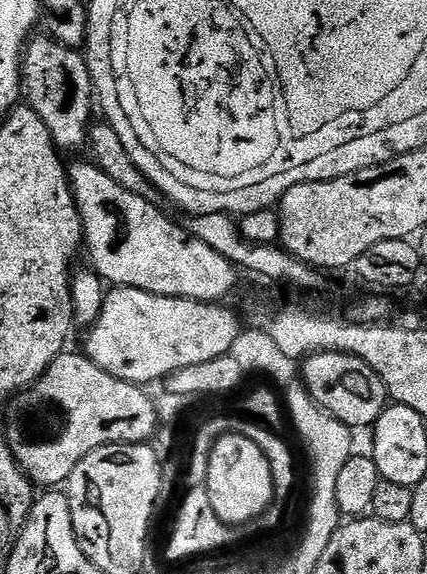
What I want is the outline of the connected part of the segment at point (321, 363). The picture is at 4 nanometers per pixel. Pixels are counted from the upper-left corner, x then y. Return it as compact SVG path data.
M313 353L306 358L301 365L301 383L307 389L307 393L321 408L331 416L336 417L341 423L345 423L352 431L359 431L366 427L374 426L383 410L389 404L387 389L381 383L381 379L361 359L357 359L351 353Z

